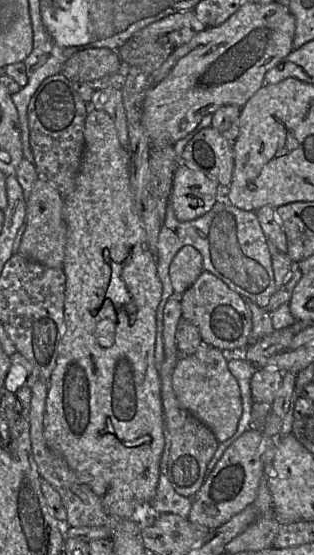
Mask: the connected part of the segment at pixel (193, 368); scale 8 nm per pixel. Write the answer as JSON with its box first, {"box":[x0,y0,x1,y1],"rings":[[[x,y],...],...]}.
{"box":[172,345,243,443],"rings":[[[203,345],[194,354],[180,356],[172,375],[172,387],[180,405],[203,422],[219,443],[237,431],[243,413],[240,387],[228,369],[228,356],[222,350]]]}

